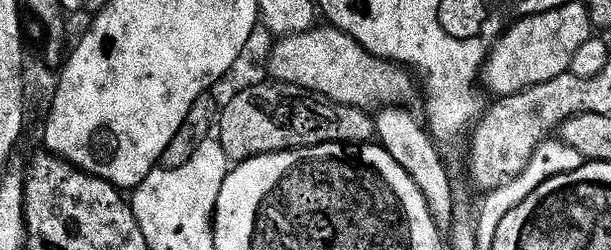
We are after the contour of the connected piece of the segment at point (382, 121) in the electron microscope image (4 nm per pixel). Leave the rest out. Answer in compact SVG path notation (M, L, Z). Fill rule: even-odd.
M402 106L383 107L375 115L374 123L379 143L383 144L394 160L414 178L415 184L427 199L432 216L437 223L453 223L456 203L454 203L452 184L438 152L440 150L429 131Z

